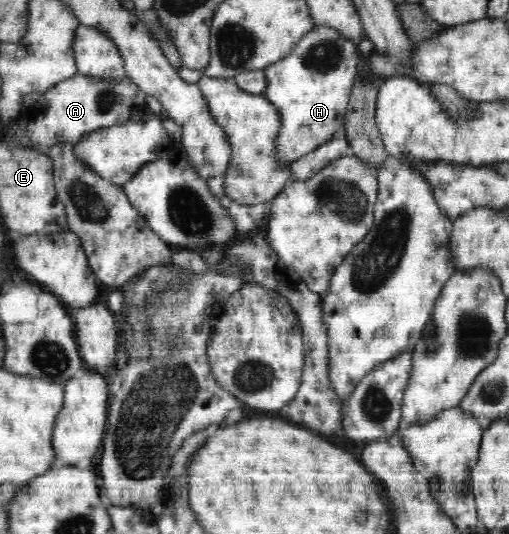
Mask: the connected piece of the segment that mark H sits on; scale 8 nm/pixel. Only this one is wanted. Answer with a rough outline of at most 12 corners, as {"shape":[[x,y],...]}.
{"shape":[[317,26],[264,69],[279,164],[342,127],[361,45]]}

